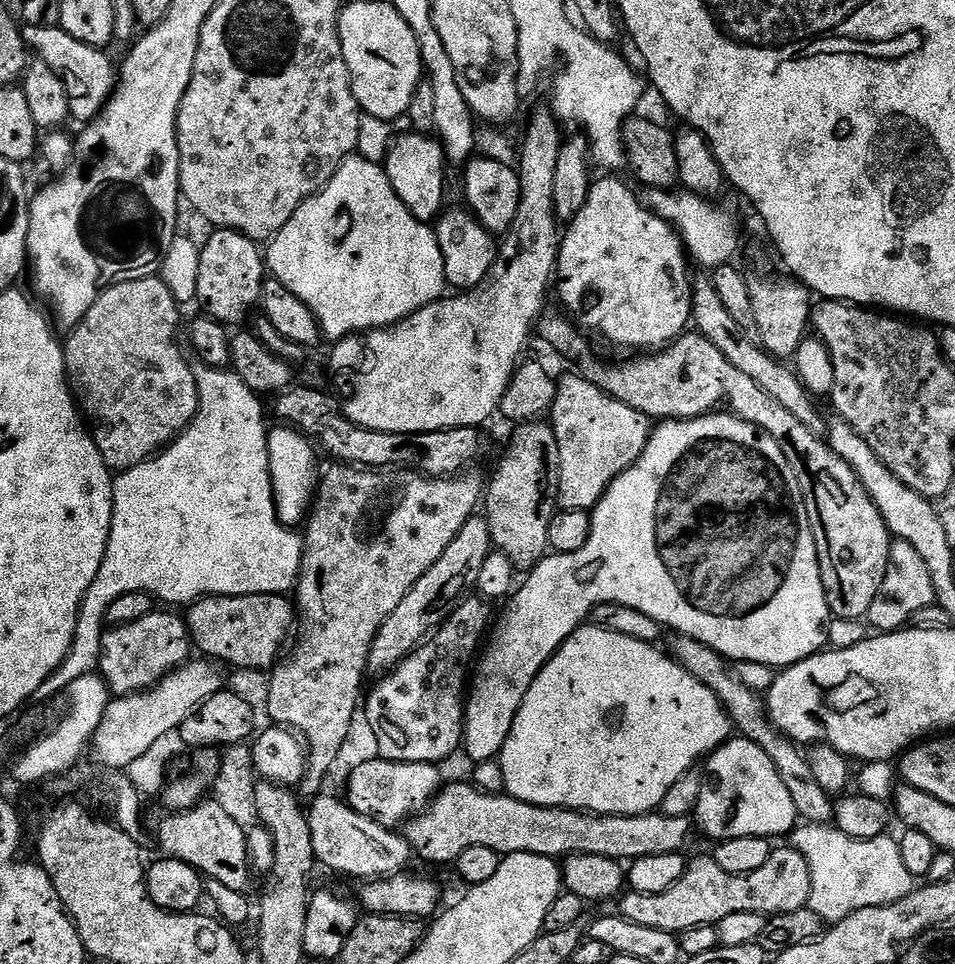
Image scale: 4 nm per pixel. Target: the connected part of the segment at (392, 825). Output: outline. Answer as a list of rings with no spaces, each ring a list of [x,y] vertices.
[[[375,759],[362,761],[349,774],[346,802],[358,814],[378,822],[383,828],[396,830],[435,800],[437,792],[442,788],[441,769],[437,765],[422,762],[407,764],[401,760]]]

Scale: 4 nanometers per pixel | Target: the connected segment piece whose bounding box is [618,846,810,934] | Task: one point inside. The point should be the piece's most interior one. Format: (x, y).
(705, 894)

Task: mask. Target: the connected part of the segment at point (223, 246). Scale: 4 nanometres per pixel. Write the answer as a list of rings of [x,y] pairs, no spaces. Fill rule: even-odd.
[[[221,228],[211,233],[213,236],[203,242],[200,248],[200,261],[198,262],[198,286],[195,303],[204,307],[203,315],[214,319],[225,326],[240,324],[248,316],[252,307],[261,303],[264,294],[266,279],[266,260],[262,255],[262,248],[257,241],[251,240],[233,228]]]

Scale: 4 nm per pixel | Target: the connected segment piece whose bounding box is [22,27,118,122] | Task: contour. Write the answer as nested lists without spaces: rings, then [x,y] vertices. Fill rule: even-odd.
[[[24,28],[22,32],[25,45],[42,61],[58,78],[62,78],[62,86],[66,86],[66,94],[72,111],[71,119],[91,122],[99,116],[104,105],[116,90],[117,69],[108,61],[108,52],[99,48],[91,48],[76,38],[70,38],[66,30],[61,28]]]

